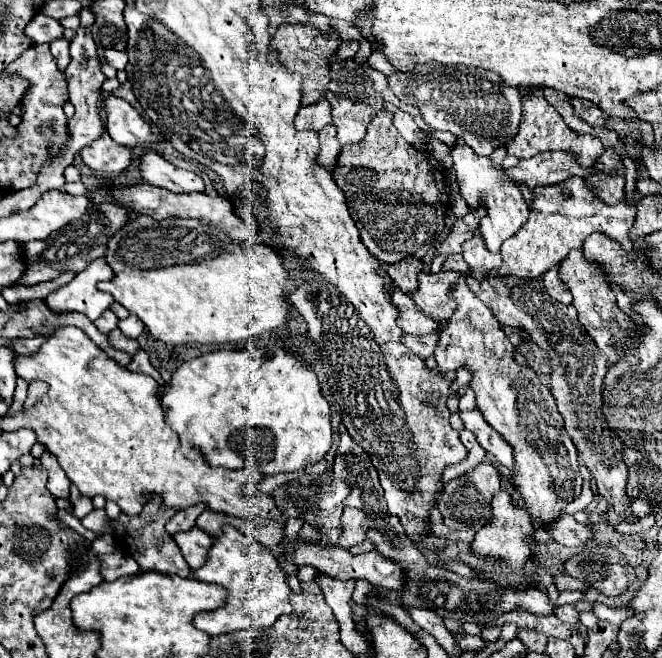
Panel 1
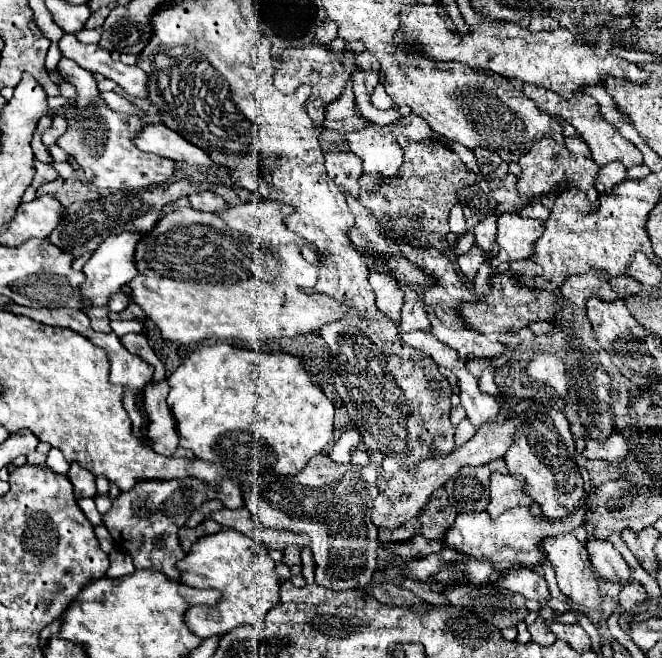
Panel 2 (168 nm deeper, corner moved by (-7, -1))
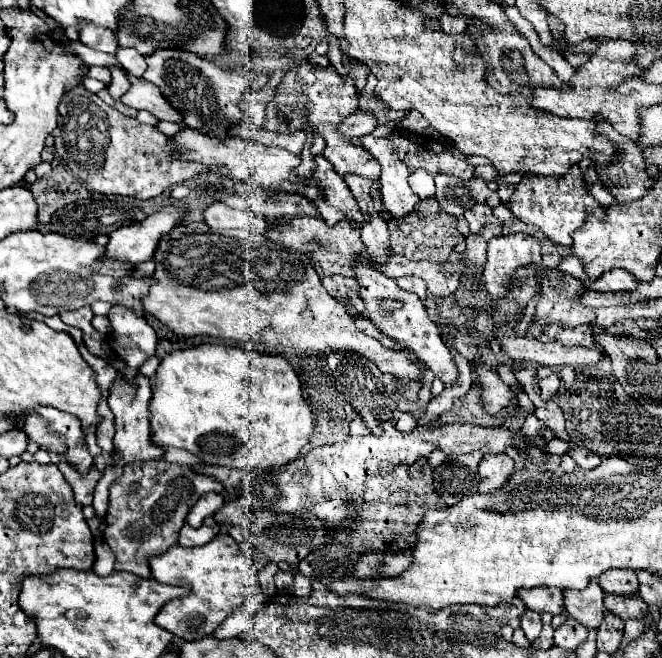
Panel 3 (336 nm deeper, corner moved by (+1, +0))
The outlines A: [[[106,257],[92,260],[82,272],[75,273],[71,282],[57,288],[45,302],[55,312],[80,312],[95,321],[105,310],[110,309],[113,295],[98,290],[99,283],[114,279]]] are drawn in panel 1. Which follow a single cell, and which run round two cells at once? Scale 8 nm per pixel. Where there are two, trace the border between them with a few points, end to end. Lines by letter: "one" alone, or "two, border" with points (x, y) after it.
A: one

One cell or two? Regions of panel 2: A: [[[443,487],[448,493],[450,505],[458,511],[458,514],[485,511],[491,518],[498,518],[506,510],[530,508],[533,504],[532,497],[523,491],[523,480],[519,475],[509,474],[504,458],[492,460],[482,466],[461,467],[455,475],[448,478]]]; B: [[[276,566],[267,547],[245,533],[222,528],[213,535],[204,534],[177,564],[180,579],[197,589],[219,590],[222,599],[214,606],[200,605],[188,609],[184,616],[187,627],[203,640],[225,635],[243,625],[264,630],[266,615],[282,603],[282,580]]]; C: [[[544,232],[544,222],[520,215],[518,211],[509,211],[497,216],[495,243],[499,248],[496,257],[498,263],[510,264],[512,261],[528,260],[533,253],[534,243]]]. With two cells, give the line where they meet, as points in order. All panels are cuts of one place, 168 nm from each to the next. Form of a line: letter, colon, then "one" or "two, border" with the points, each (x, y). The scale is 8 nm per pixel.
A: two, border (508, 474), (496, 471), (490, 475), (489, 503), (485, 509), (486, 511)
B: one
C: one

